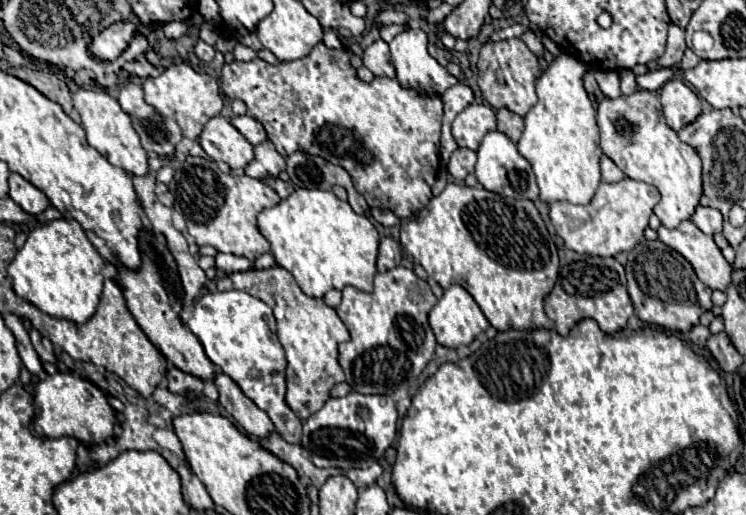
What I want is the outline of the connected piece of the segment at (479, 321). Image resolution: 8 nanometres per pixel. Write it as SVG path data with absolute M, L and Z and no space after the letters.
M452 284L430 310L430 326L438 344L458 348L462 344L470 344L490 324L476 300L460 284Z

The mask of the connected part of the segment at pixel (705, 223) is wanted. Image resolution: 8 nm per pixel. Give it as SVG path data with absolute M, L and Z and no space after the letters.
M698 206L694 216L692 216L692 222L708 236L714 236L718 232L722 232L722 214L714 208L704 208L704 206Z

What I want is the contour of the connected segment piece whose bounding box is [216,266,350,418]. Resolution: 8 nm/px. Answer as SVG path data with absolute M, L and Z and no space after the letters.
M272 266L268 270L246 270L234 272L218 280L218 290L244 290L262 302L266 302L274 316L278 328L278 340L286 352L288 368L286 368L286 404L300 416L308 418L318 412L322 404L330 396L330 388L338 382L344 382L344 372L338 364L338 342L348 340L348 330L338 318L336 310L330 308L324 298L306 296L294 276L280 266Z

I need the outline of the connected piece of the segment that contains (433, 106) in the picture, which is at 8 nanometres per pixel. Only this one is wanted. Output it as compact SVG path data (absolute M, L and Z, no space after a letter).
M320 42L306 58L282 62L278 66L272 66L262 58L252 62L234 60L232 64L224 64L222 90L228 98L240 98L248 106L246 114L262 122L268 140L283 157L296 150L306 150L308 154L322 156L324 160L342 166L352 176L356 190L370 206L388 208L400 220L408 220L432 198L426 176L436 174L440 166L438 146L442 128L442 98L426 96L418 88L404 88L396 78L382 76L370 84L360 82L356 78L356 70L350 66L348 52L348 48L330 50Z

